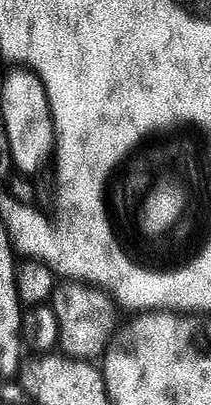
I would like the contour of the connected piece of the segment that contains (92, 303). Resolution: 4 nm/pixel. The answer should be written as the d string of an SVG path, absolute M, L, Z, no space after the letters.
M64 280L56 288L53 308L59 324L59 345L62 352L69 357L78 357L81 361L102 358L121 325L121 309L111 294L104 293L102 289L85 281Z

